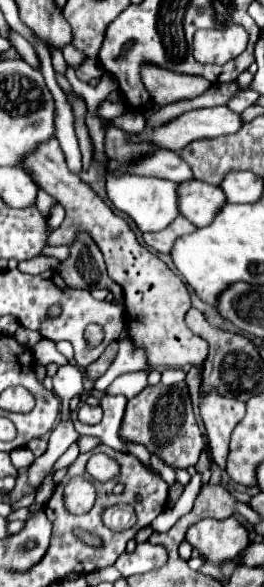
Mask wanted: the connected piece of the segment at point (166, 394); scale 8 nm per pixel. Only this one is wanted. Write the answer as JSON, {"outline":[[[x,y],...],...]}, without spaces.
{"outline":[[[185,381],[169,387],[163,383],[157,383],[143,389],[139,397],[127,403],[125,419],[119,433],[127,441],[143,443],[149,451],[157,453],[171,467],[183,467],[183,469],[187,469],[189,465],[195,465],[199,461],[201,449],[205,447],[201,439],[201,429],[193,415],[189,387]]]}

